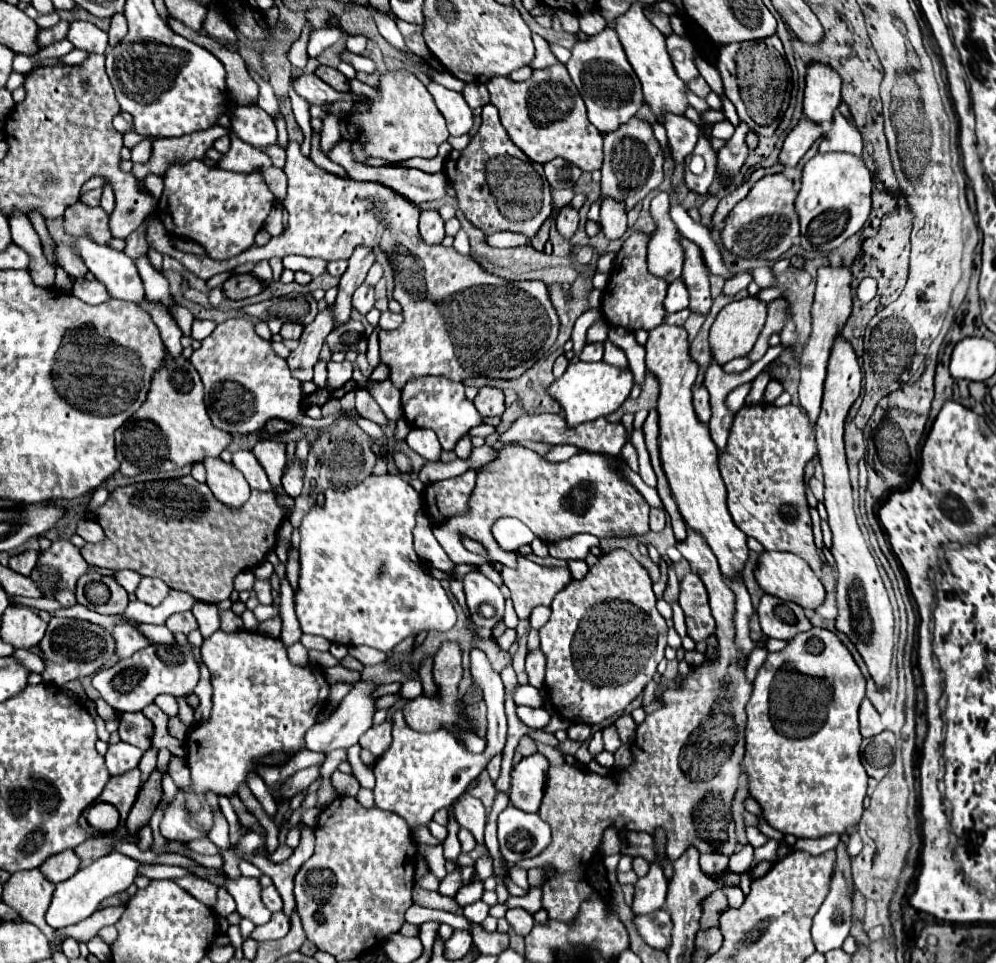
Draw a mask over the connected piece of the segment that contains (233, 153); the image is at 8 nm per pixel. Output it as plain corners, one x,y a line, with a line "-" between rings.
227,115
219,117
217,124
227,127
229,129
229,137
231,137
231,149
219,161
221,169
237,171
237,173
253,173
253,171
265,171
267,167
273,165
265,151
261,151
261,149
257,149
253,145
247,145
245,141
241,141
231,131
231,121

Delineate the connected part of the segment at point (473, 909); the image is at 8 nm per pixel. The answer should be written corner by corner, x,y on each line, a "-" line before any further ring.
479,900
464,907
463,915
470,921
481,924
489,915
489,909
490,907
485,902

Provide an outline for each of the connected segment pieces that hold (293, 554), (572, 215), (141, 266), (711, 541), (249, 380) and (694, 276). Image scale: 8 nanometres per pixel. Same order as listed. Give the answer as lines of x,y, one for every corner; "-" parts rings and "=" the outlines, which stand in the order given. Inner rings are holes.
291,545
289,547
289,561
287,561
287,579
291,583
291,587
297,587
297,579
299,579
299,551
=
571,205
561,207
561,211
557,215
557,229
559,229
559,233
565,235
567,239
571,239
573,233
577,231
577,223
579,223
577,209
573,209
=
147,255
139,257
135,263
137,263
137,269
139,269
139,275
143,277
147,301
159,303
159,305
163,305
163,307
171,313
171,309
177,305
177,301
173,299
173,295
171,295
171,291
169,291
169,283
167,283
167,279
163,277
163,273
157,271
157,269
149,263
=
659,325
649,331
645,343
647,371
651,371
661,383
661,395
657,403
659,411
659,451
661,463
679,507
679,513
689,529
699,533
719,559
721,573
725,577
737,577
749,557
747,535
733,523
727,503
725,485
717,469
717,447
711,441
709,429
699,423
691,405
691,389
697,377
697,363
689,355
687,331
677,325
=
249,317
227,319
201,341
201,349
193,351
191,365
199,371
205,385
205,405
215,427
227,433
255,433
271,419
283,419
291,425
321,428
332,424
347,411
312,419
301,413
301,385
291,377
287,361
275,355
269,341
255,333
=
683,239
685,247
685,267
683,267
683,283
689,291
689,309
703,317
711,311
711,295
709,295
709,271
703,265
701,251
689,239

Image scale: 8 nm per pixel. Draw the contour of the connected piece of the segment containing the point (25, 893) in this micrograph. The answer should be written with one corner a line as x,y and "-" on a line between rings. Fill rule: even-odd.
33,869
27,873
15,873
3,887
3,901
11,905
21,917
33,925
37,925
47,939
55,937
55,929
45,923
45,911
51,903
55,885
41,873
41,869

